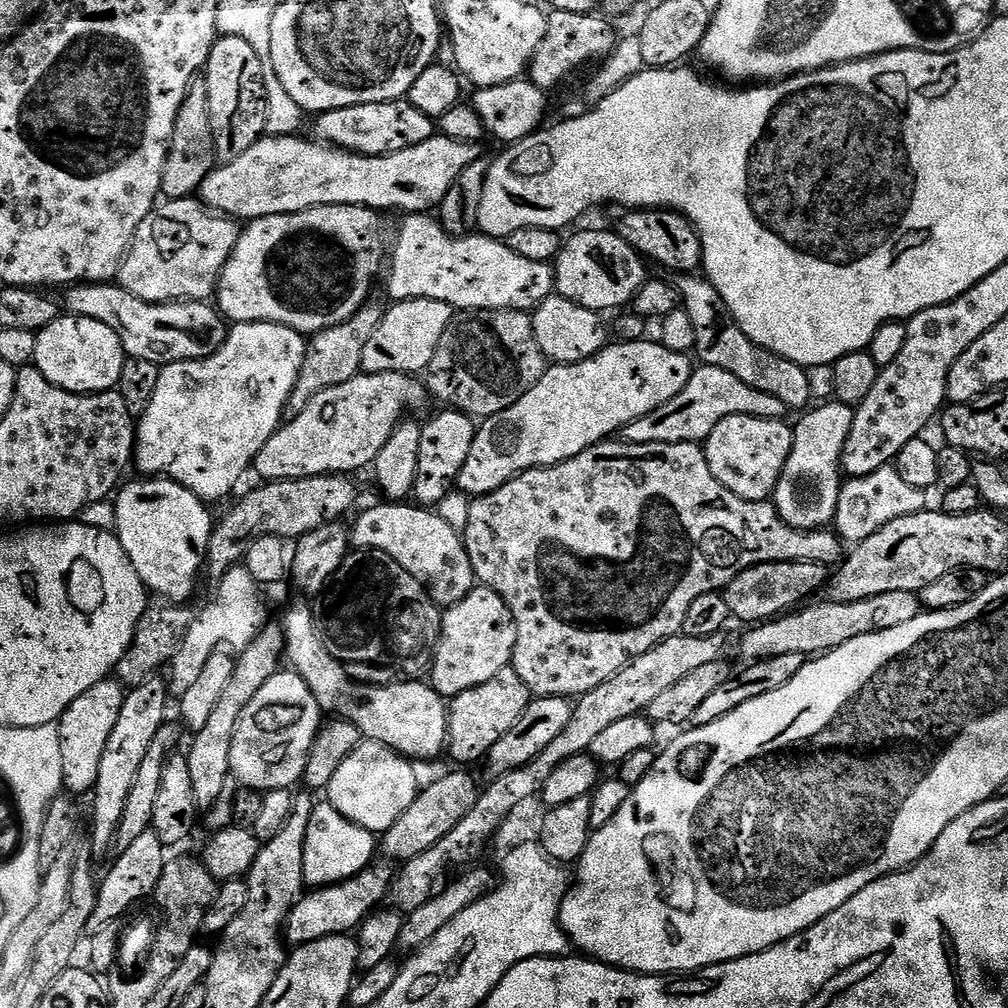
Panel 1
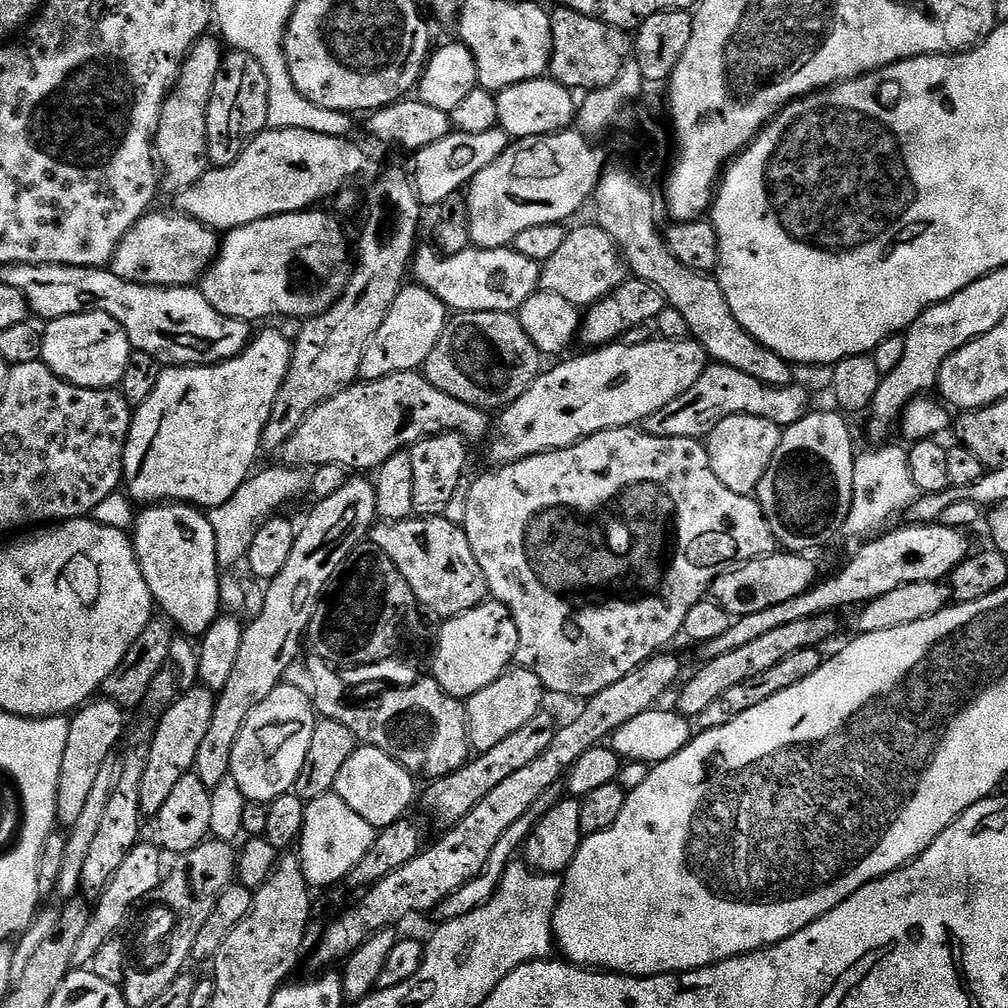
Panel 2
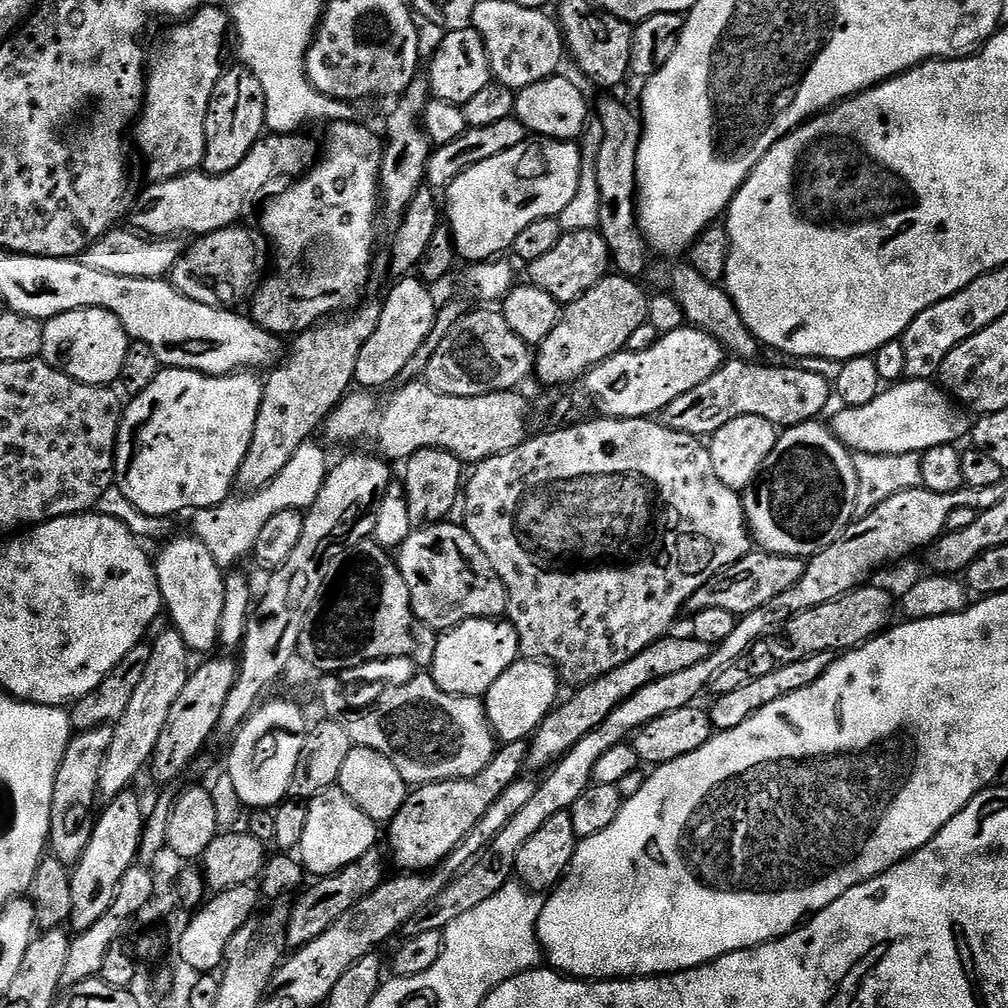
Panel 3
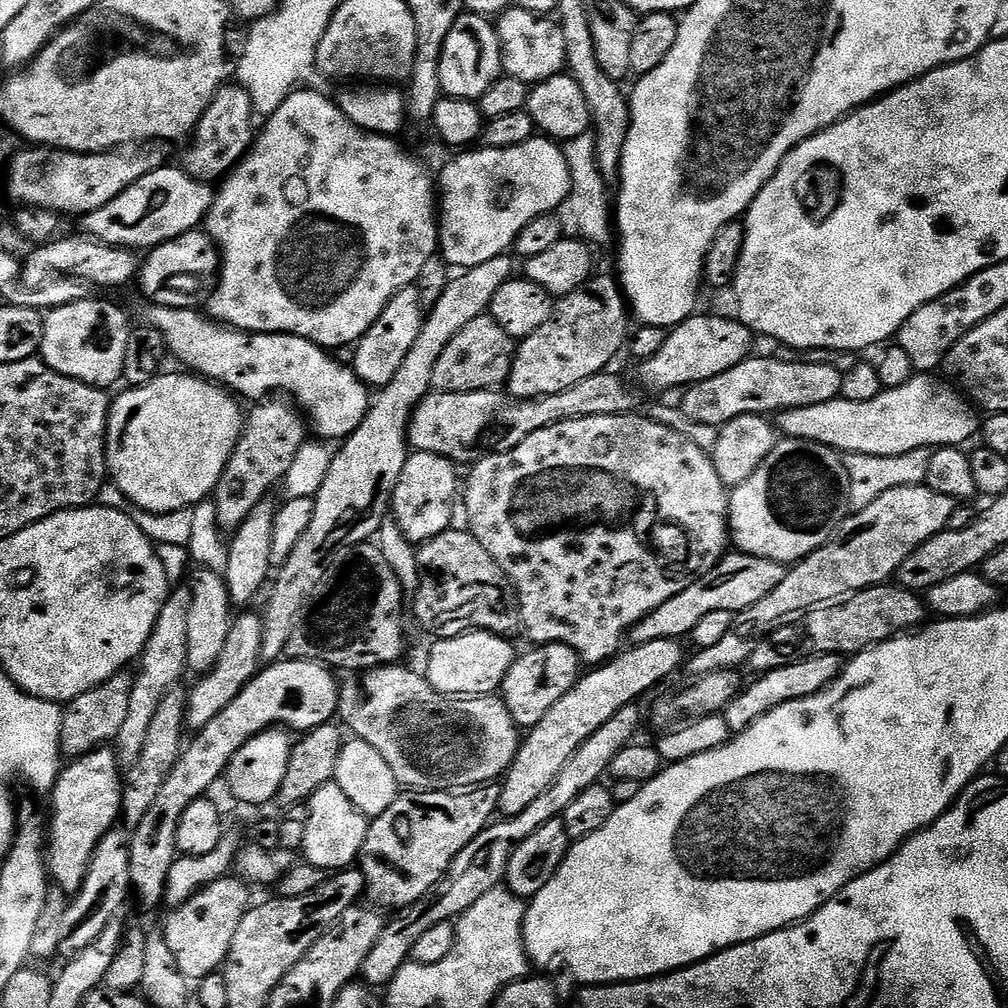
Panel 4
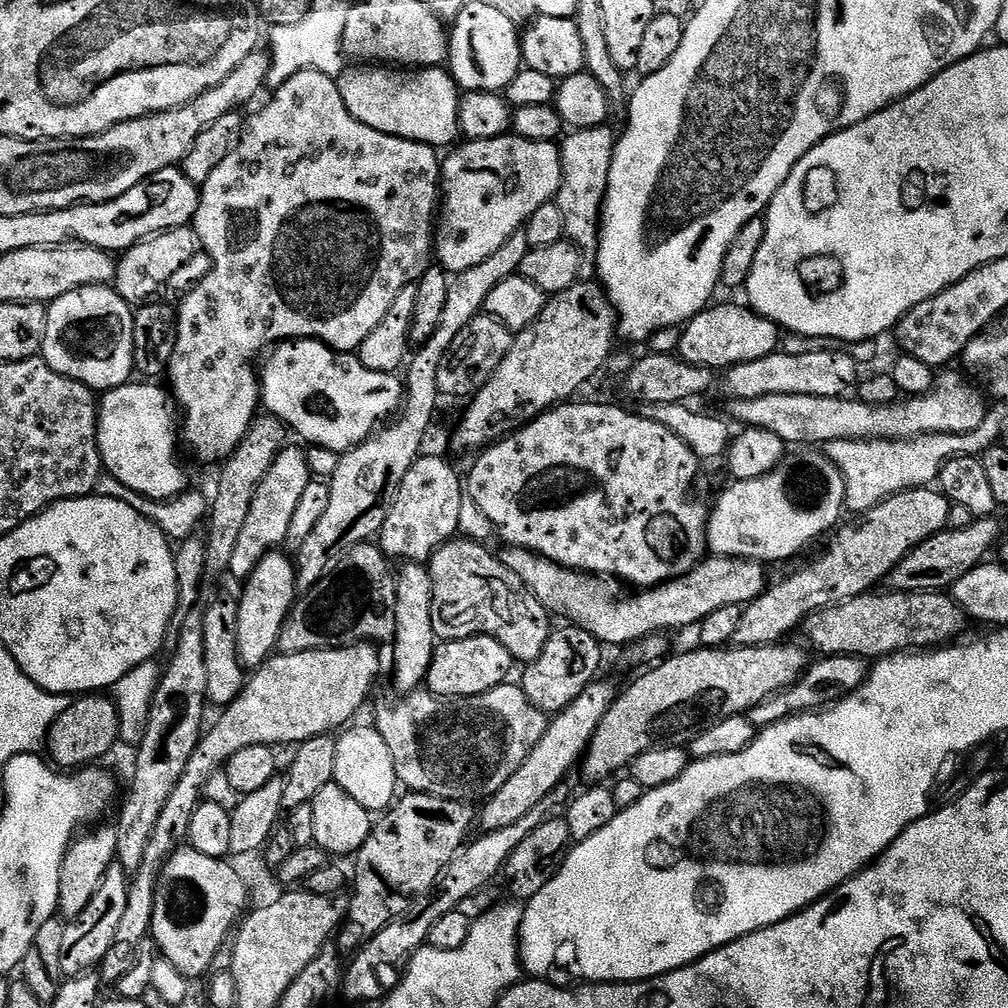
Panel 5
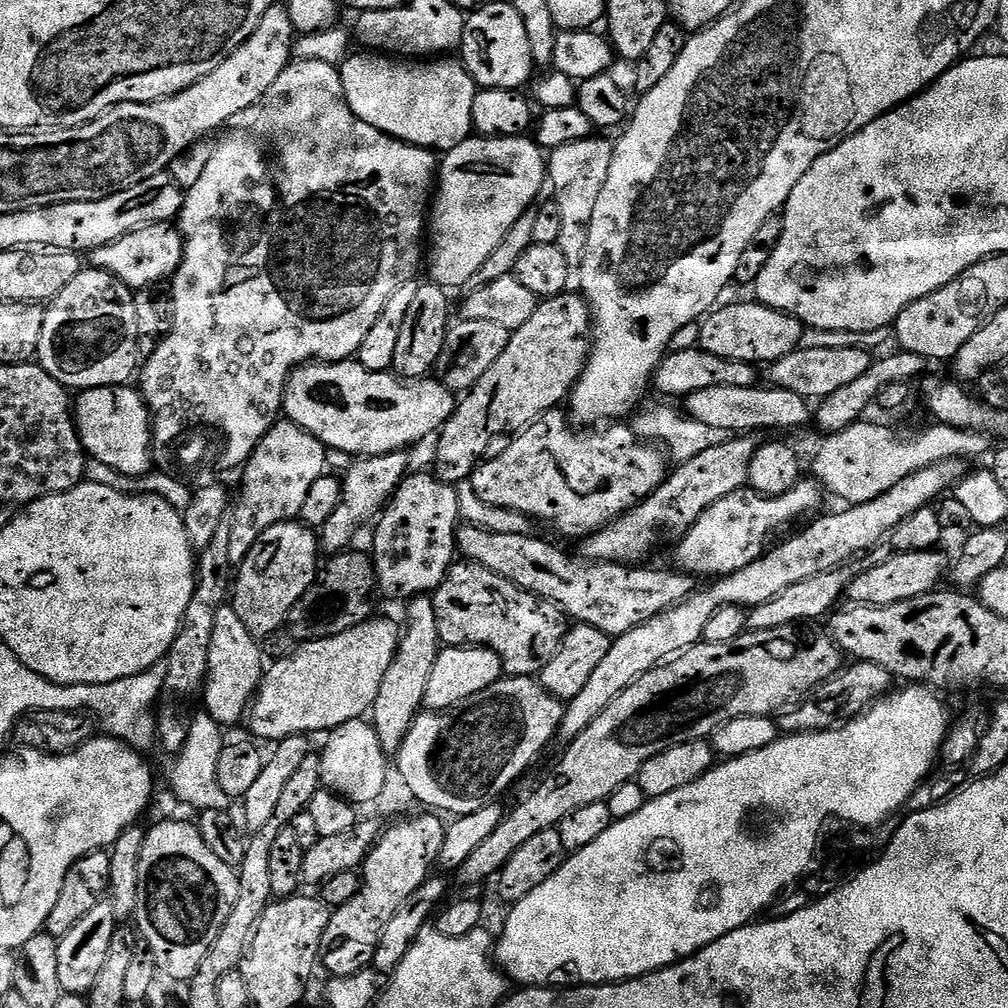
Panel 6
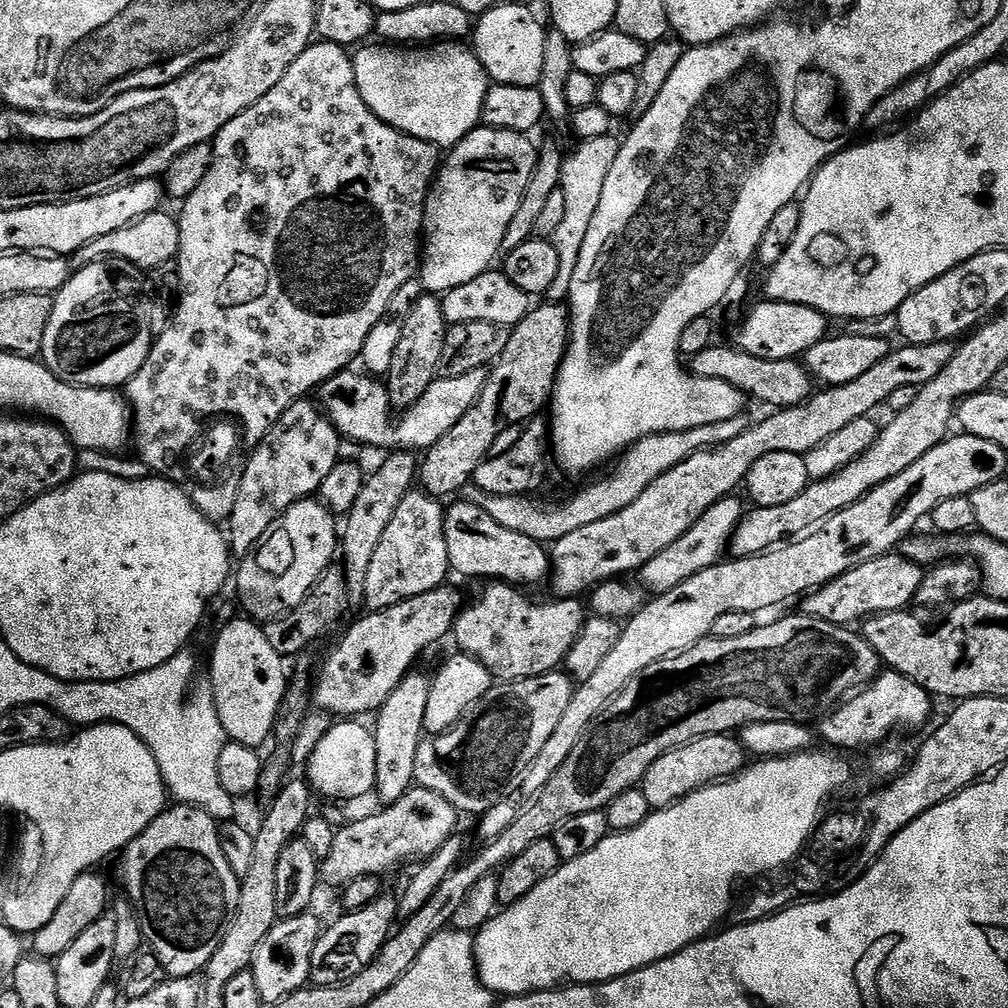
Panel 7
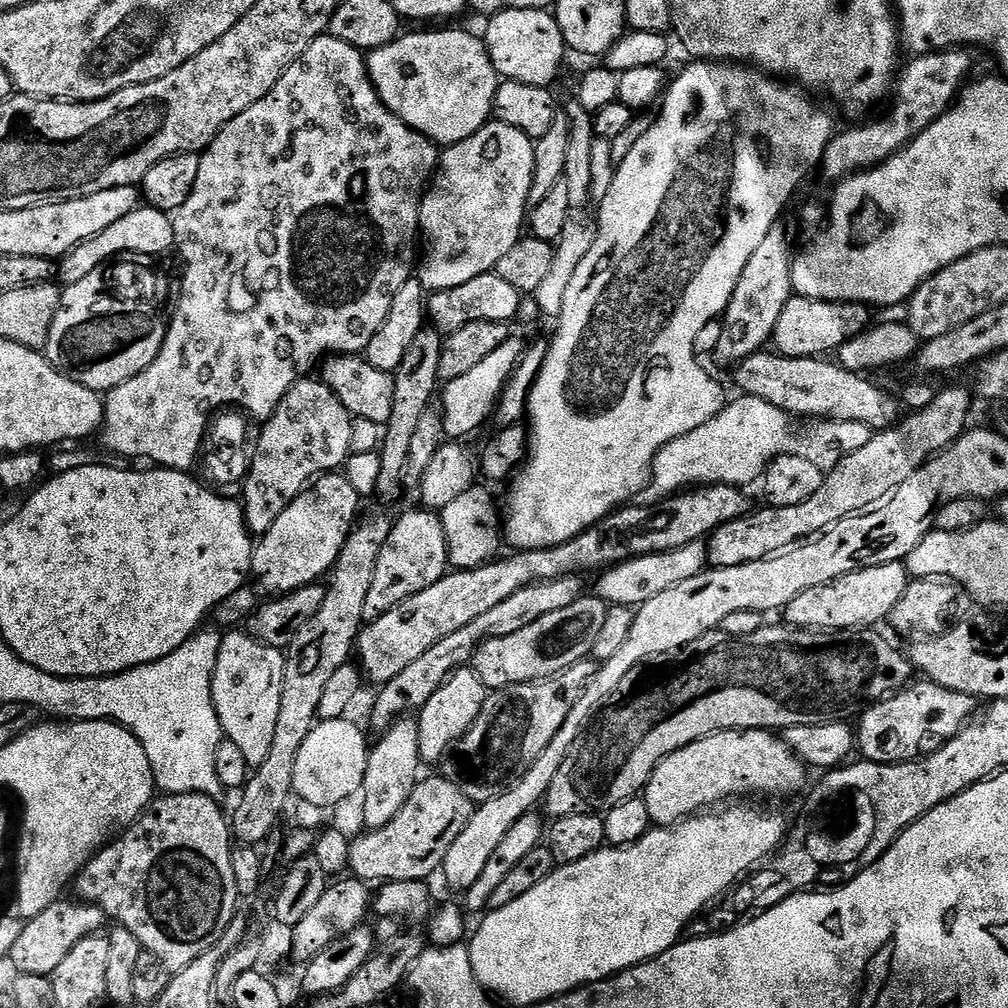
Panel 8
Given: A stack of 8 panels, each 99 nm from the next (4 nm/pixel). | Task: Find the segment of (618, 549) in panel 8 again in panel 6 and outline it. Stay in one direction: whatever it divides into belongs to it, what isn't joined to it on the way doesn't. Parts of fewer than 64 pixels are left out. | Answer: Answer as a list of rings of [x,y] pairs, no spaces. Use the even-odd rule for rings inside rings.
[[[373,618],[367,620],[364,624],[354,626],[354,630],[346,630],[346,634],[338,634],[330,638],[322,638],[321,640],[308,640],[300,647],[294,649],[290,655],[275,661],[276,665],[269,667],[264,673],[263,680],[260,681],[260,690],[256,693],[250,705],[250,721],[252,720],[252,732],[257,736],[255,739],[272,740],[271,742],[279,742],[291,736],[308,736],[312,732],[324,732],[323,734],[331,733],[337,728],[341,728],[346,722],[351,720],[359,720],[371,709],[372,703],[378,698],[378,686],[382,682],[382,678],[386,678],[386,672],[390,670],[390,666],[396,657],[396,651],[400,645],[400,637],[402,635],[401,625],[395,624],[392,620],[379,620]]]

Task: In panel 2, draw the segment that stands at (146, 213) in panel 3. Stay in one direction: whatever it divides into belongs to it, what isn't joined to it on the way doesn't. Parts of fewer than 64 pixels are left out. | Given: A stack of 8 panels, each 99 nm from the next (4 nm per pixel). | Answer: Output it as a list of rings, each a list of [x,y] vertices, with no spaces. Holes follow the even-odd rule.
[[[268,128],[258,133],[230,166],[213,167],[194,186],[175,193],[175,211],[223,234],[267,216],[311,209],[319,200],[335,197],[367,170],[367,154],[350,141],[342,136],[314,134],[314,130]]]

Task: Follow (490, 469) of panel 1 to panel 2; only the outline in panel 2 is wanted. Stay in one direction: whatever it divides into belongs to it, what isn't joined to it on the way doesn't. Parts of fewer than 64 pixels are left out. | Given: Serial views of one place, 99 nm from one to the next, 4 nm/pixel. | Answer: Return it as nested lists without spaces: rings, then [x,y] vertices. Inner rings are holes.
[[[653,338],[645,344],[630,346],[623,342],[607,345],[603,348],[588,350],[585,356],[576,356],[573,360],[561,359],[552,369],[541,371],[536,381],[514,403],[508,405],[495,417],[494,427],[487,441],[489,465],[513,464],[522,458],[542,454],[553,448],[569,448],[587,436],[604,432],[608,428],[631,428],[643,425],[654,410],[674,402],[678,394],[686,394],[698,378],[702,378],[710,361],[706,350],[696,340],[662,340]]]

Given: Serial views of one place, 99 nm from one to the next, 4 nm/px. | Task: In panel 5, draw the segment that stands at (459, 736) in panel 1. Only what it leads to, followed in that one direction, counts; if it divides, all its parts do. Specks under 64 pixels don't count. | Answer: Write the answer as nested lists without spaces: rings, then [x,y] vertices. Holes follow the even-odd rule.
[[[575,626],[557,627],[546,642],[546,650],[523,669],[522,687],[526,698],[545,714],[561,712],[574,698],[578,698],[601,675],[600,663],[604,660],[605,649],[595,636]]]

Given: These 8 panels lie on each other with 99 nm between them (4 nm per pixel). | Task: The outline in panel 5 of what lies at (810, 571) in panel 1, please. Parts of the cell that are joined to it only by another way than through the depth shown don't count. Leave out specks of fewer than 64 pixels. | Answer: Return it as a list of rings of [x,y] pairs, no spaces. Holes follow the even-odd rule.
[[[508,546],[503,550],[505,552],[499,553],[502,563],[514,570],[522,582],[526,582],[528,589],[549,613],[557,617],[565,616],[568,619],[565,621],[586,630],[604,646],[631,646],[648,636],[671,633],[671,628],[699,625],[701,620],[714,614],[714,610],[722,610],[722,606],[746,606],[758,599],[770,584],[770,579],[764,573],[765,565],[759,560],[709,555],[685,576],[667,580],[665,584],[655,584],[652,588],[632,594],[636,596],[624,596],[620,600],[620,592],[611,579],[575,572],[573,568],[564,568],[558,562],[525,548]]]

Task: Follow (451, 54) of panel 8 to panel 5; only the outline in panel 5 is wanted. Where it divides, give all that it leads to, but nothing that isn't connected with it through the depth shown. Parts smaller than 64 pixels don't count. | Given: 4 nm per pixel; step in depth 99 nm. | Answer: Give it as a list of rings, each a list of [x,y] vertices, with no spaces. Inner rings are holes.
[[[348,66],[335,77],[335,81],[342,94],[342,102],[346,102],[346,110],[350,110],[350,114],[358,122],[391,136],[401,136],[419,144],[429,144],[437,150],[447,149],[457,143],[460,136],[458,106],[462,92],[456,87],[452,73],[443,67],[397,70],[392,66]]]

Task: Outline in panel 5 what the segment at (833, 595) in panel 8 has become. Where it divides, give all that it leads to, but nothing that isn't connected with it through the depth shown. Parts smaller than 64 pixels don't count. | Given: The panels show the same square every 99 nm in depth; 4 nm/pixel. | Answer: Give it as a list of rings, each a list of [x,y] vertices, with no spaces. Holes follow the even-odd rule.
[[[978,518],[966,530],[948,528],[926,538],[889,574],[886,584],[893,592],[944,592],[951,589],[962,574],[970,574],[979,564],[985,563],[988,551],[997,547],[1001,539],[999,519]]]

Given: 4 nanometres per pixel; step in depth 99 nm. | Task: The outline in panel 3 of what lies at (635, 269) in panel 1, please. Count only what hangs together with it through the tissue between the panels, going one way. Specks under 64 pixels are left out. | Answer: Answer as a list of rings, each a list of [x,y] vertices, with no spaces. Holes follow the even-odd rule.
[[[590,229],[577,232],[565,232],[564,237],[555,244],[543,258],[534,258],[527,265],[527,283],[538,290],[546,290],[550,298],[554,298],[560,305],[573,304],[578,298],[590,290],[603,276],[609,275],[610,257],[608,247],[599,231]]]

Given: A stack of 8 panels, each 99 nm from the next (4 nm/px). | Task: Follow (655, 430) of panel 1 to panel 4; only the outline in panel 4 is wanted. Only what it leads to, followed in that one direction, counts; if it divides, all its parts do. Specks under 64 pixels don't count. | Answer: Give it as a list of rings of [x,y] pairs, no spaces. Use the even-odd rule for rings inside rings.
[[[756,354],[747,360],[738,362],[738,366],[726,370],[726,374],[718,374],[718,378],[706,378],[706,382],[691,385],[683,393],[683,395],[685,394],[684,401],[679,401],[678,407],[685,418],[693,420],[696,424],[723,426],[739,416],[767,417],[772,414],[768,412],[779,414],[802,406],[818,406],[818,402],[830,402],[840,396],[843,381],[844,372],[834,366],[807,364],[802,358],[796,358],[796,360],[771,360],[768,356]]]

